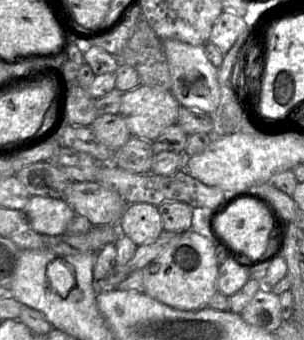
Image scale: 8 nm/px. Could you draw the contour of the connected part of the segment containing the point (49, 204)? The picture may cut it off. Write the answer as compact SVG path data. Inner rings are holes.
M31 196L24 209L25 220L41 235L60 236L67 232L68 225L76 215L65 200L50 197Z

